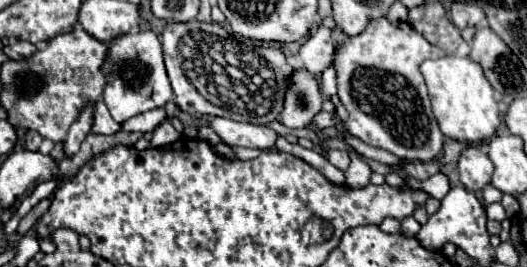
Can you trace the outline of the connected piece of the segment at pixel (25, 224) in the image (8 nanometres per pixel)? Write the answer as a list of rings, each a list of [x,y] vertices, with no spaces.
[[[41,199],[21,221],[19,221],[19,229],[17,229],[17,233],[21,233],[21,235],[25,235],[25,233],[29,233],[31,229],[33,229],[33,225],[37,223],[37,219],[49,209],[49,205],[51,205],[51,199]]]

